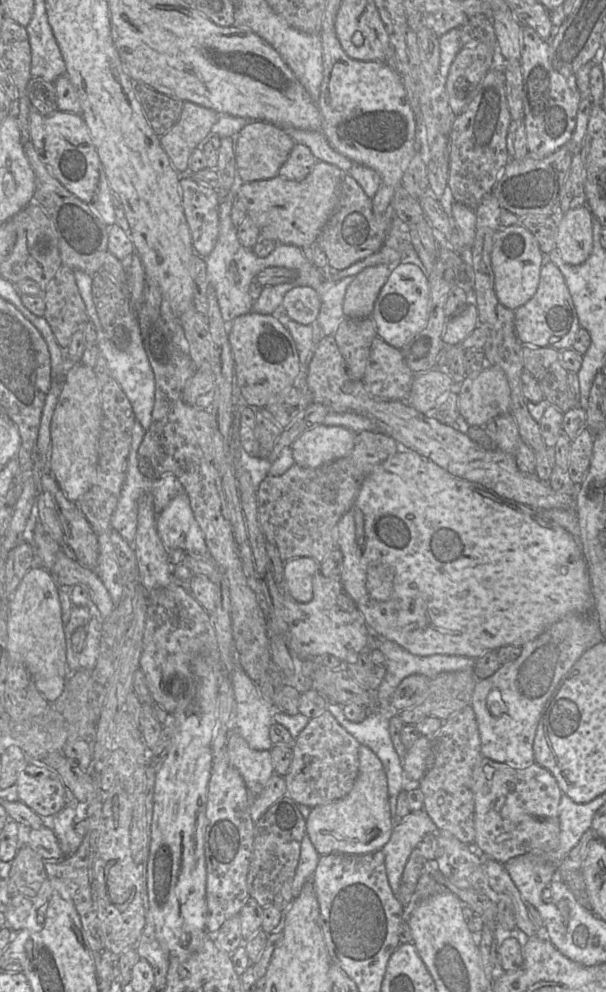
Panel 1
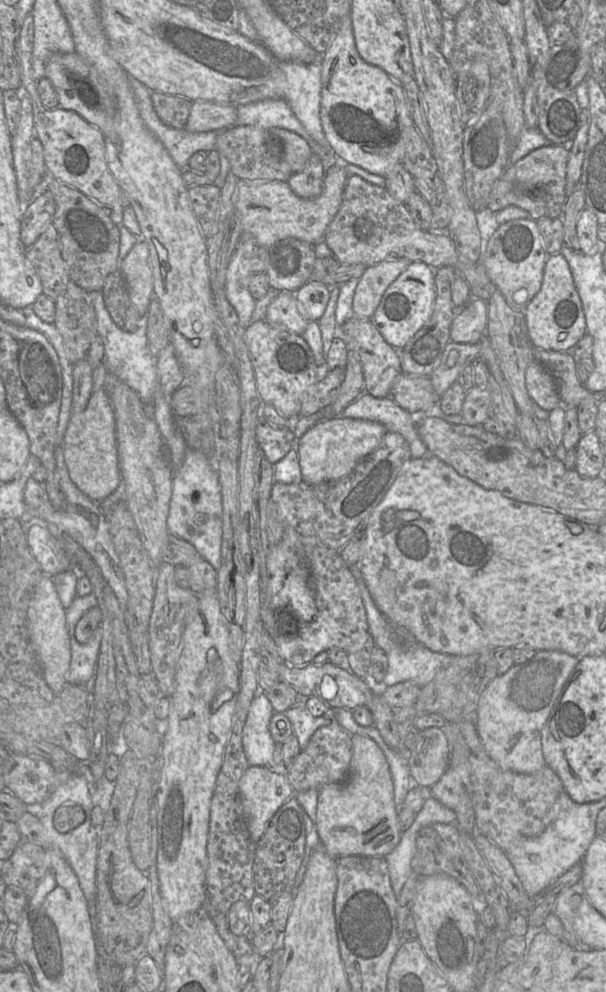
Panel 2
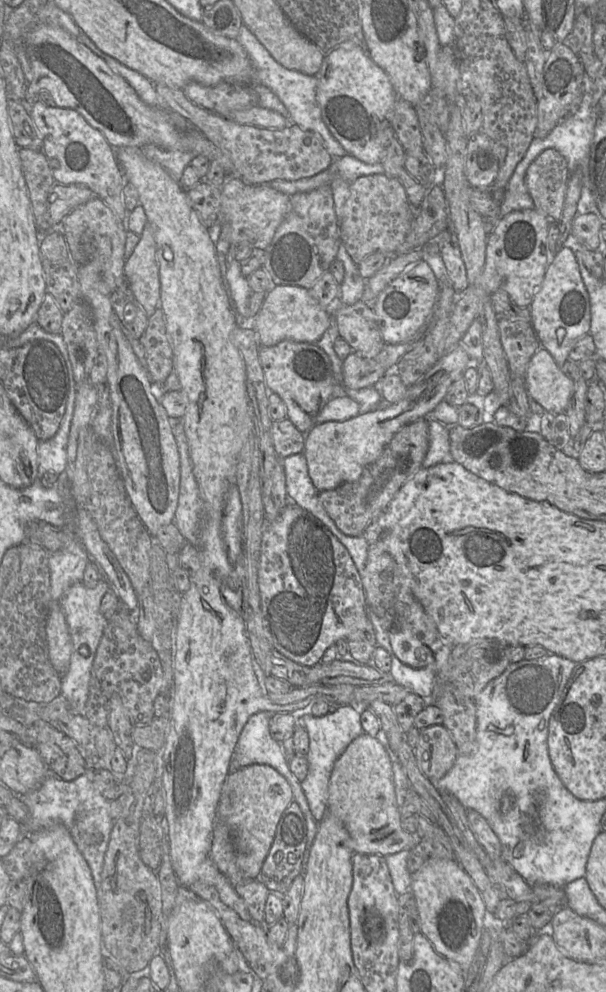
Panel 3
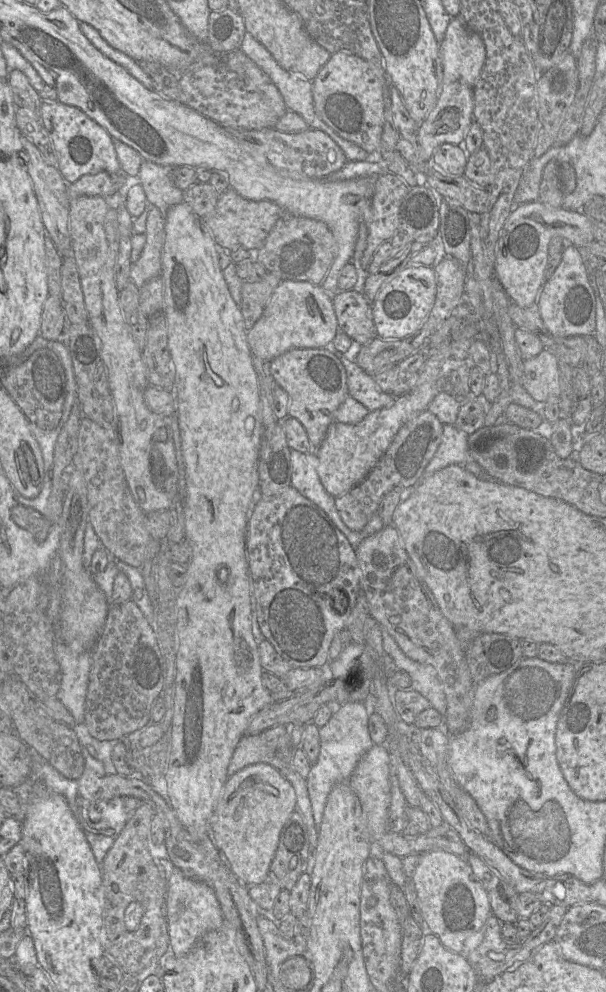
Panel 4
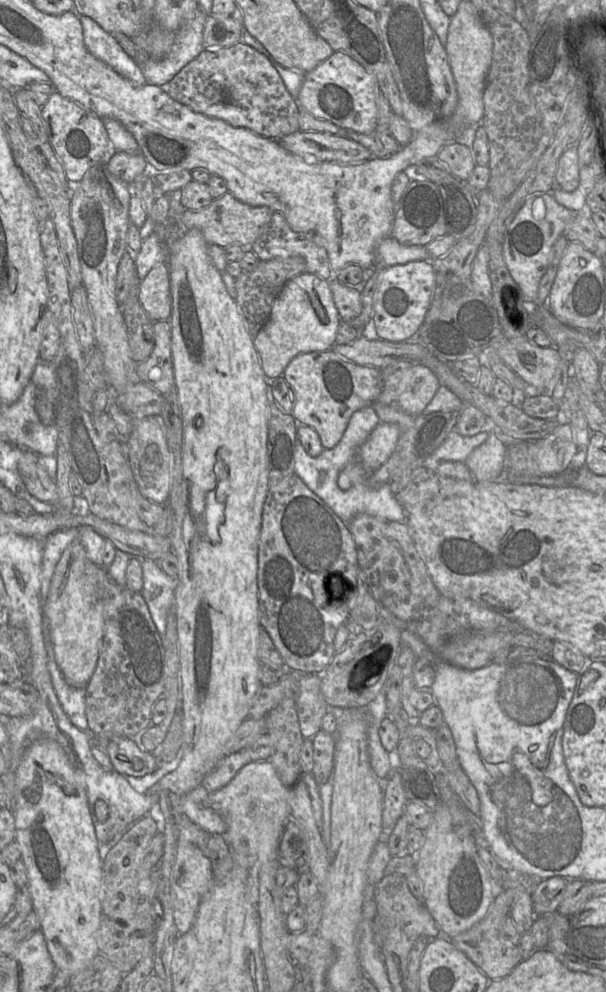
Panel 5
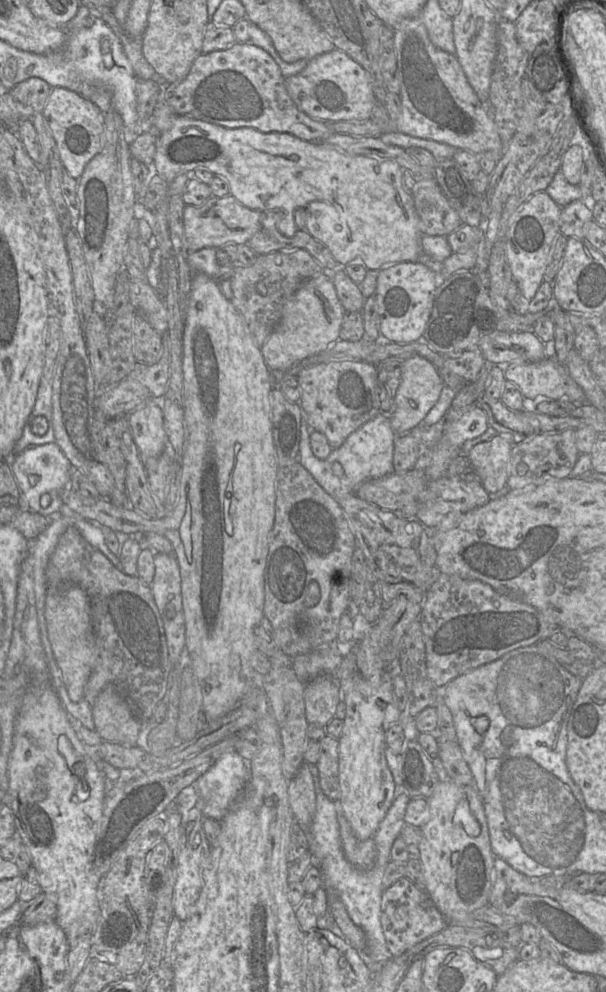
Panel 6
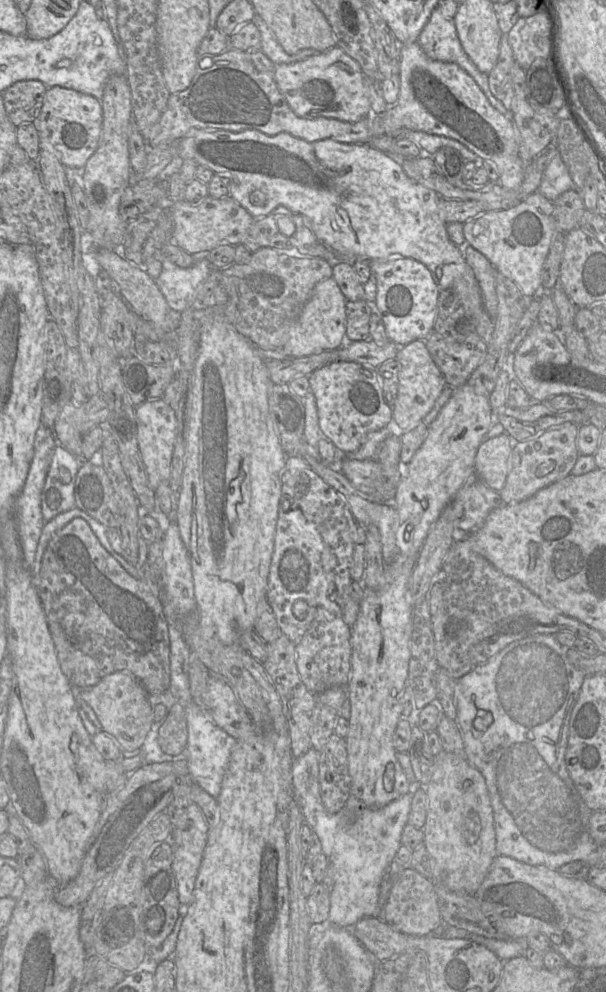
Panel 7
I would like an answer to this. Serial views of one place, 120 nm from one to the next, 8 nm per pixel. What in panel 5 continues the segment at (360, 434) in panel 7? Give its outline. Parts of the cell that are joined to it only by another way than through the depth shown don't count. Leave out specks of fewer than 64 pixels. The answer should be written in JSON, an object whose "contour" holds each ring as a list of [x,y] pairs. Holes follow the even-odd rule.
{"contour":[[[332,350],[298,354],[289,362],[282,376],[294,392],[292,416],[298,426],[305,424],[318,433],[324,449],[337,445],[352,414],[379,400],[382,390],[380,369],[357,365]]]}

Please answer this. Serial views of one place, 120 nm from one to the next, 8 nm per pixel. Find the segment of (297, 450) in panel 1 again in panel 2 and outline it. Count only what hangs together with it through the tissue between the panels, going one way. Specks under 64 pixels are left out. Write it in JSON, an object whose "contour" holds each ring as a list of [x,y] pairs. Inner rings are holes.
{"contour":[[[333,417],[317,423],[297,443],[303,481],[320,484],[349,475],[362,458],[378,447],[386,432],[381,423],[363,419]]]}

